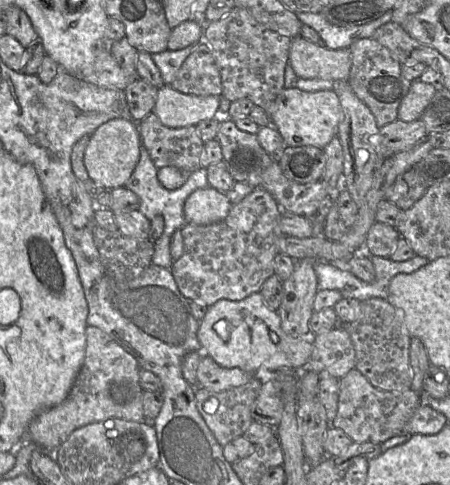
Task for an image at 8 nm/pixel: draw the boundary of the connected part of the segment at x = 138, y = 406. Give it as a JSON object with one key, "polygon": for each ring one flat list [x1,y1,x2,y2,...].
{"polygon":[[88,325,85,333,85,359,67,398,59,405,42,410,29,424,27,437,46,451,55,452,74,430,91,423,108,418,146,420,139,382,141,367,136,358,95,326]]}

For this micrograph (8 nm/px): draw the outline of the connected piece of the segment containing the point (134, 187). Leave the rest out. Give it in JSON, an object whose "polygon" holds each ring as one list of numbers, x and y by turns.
{"polygon":[[141,145,140,157,132,175,127,180,125,186,133,191,140,201,139,211,143,211,143,214,151,221,157,215,161,215,164,218,164,231,160,237,164,237,165,242,168,240,168,252,170,253,170,242,173,233,176,230,182,229,187,223,184,216,184,203,188,196,197,189,206,188,209,186,207,180,207,169,201,167,195,172,192,172,184,185,176,190,167,190,164,188,157,178,158,168,155,166,146,148]]}

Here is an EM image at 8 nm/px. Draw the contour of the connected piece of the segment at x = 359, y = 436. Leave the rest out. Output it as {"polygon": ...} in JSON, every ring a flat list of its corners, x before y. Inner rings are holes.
{"polygon":[[354,368,340,379,338,409,331,427,343,430,354,442,382,444,403,434,404,426,420,404,420,395,412,389,403,392,380,390]]}

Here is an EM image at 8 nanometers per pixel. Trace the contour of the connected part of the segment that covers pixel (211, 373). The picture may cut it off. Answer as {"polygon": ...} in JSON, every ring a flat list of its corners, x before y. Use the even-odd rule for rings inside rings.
{"polygon":[[201,353,197,369,197,387,212,392,221,392,246,384,254,374,240,368,225,368,217,364,212,357]]}

